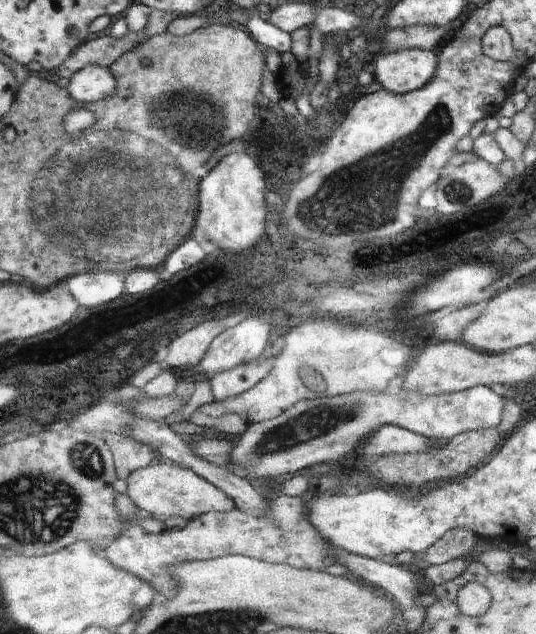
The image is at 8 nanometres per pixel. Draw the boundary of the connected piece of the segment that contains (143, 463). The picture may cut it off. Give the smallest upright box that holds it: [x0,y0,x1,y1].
[99,432,158,479]

